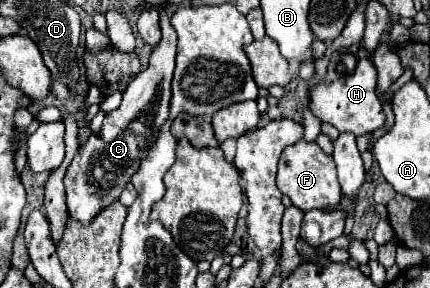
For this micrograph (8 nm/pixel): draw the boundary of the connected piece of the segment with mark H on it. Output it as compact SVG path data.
M361 44L347 46L331 56L325 80L311 90L311 110L321 122L329 122L339 132L353 132L355 136L375 132L385 124L377 92L377 70Z

